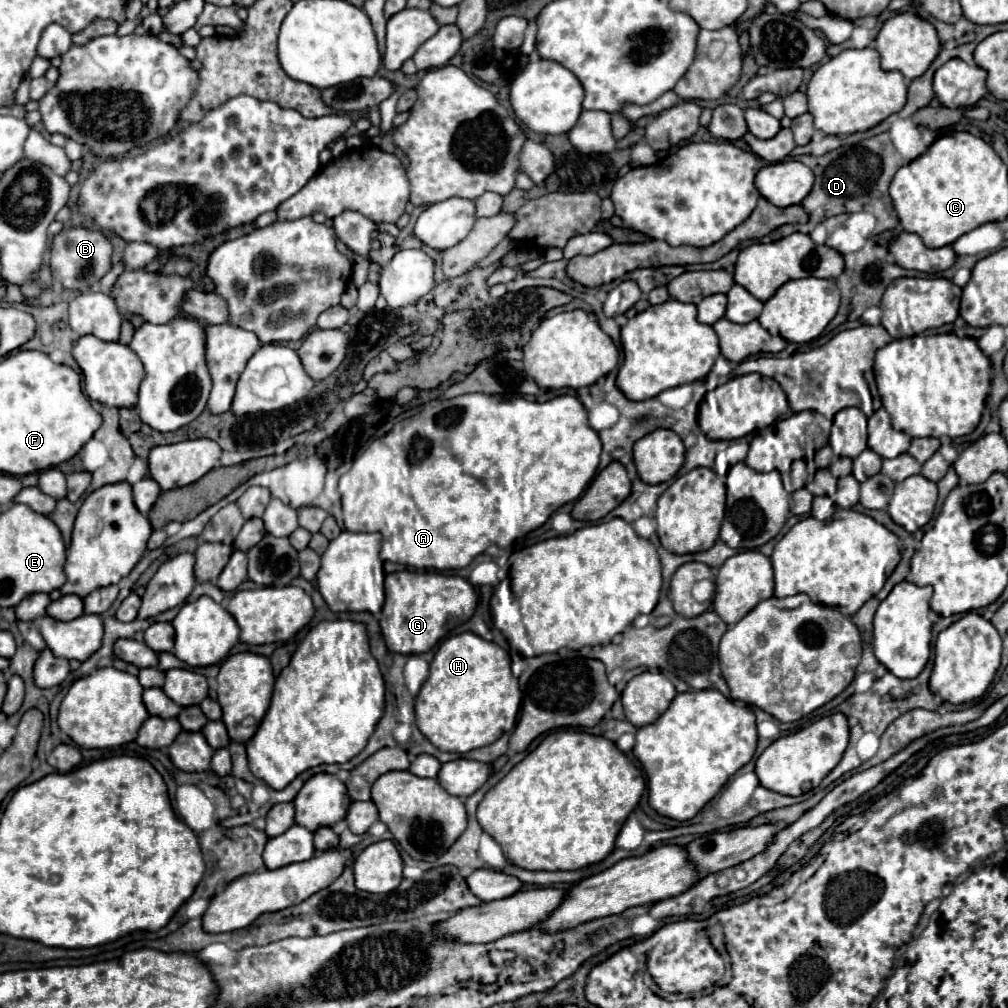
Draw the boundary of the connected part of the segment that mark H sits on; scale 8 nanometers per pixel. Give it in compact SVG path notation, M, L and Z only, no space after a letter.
M466 631L460 635L448 637L440 643L430 663L430 675L416 697L416 723L418 723L418 729L430 739L430 743L434 743L440 751L468 753L472 749L494 743L496 739L502 737L502 733L514 731L520 699L522 699L522 693L518 687L518 679L514 679L510 671L508 653L496 643L484 641L476 633Z

